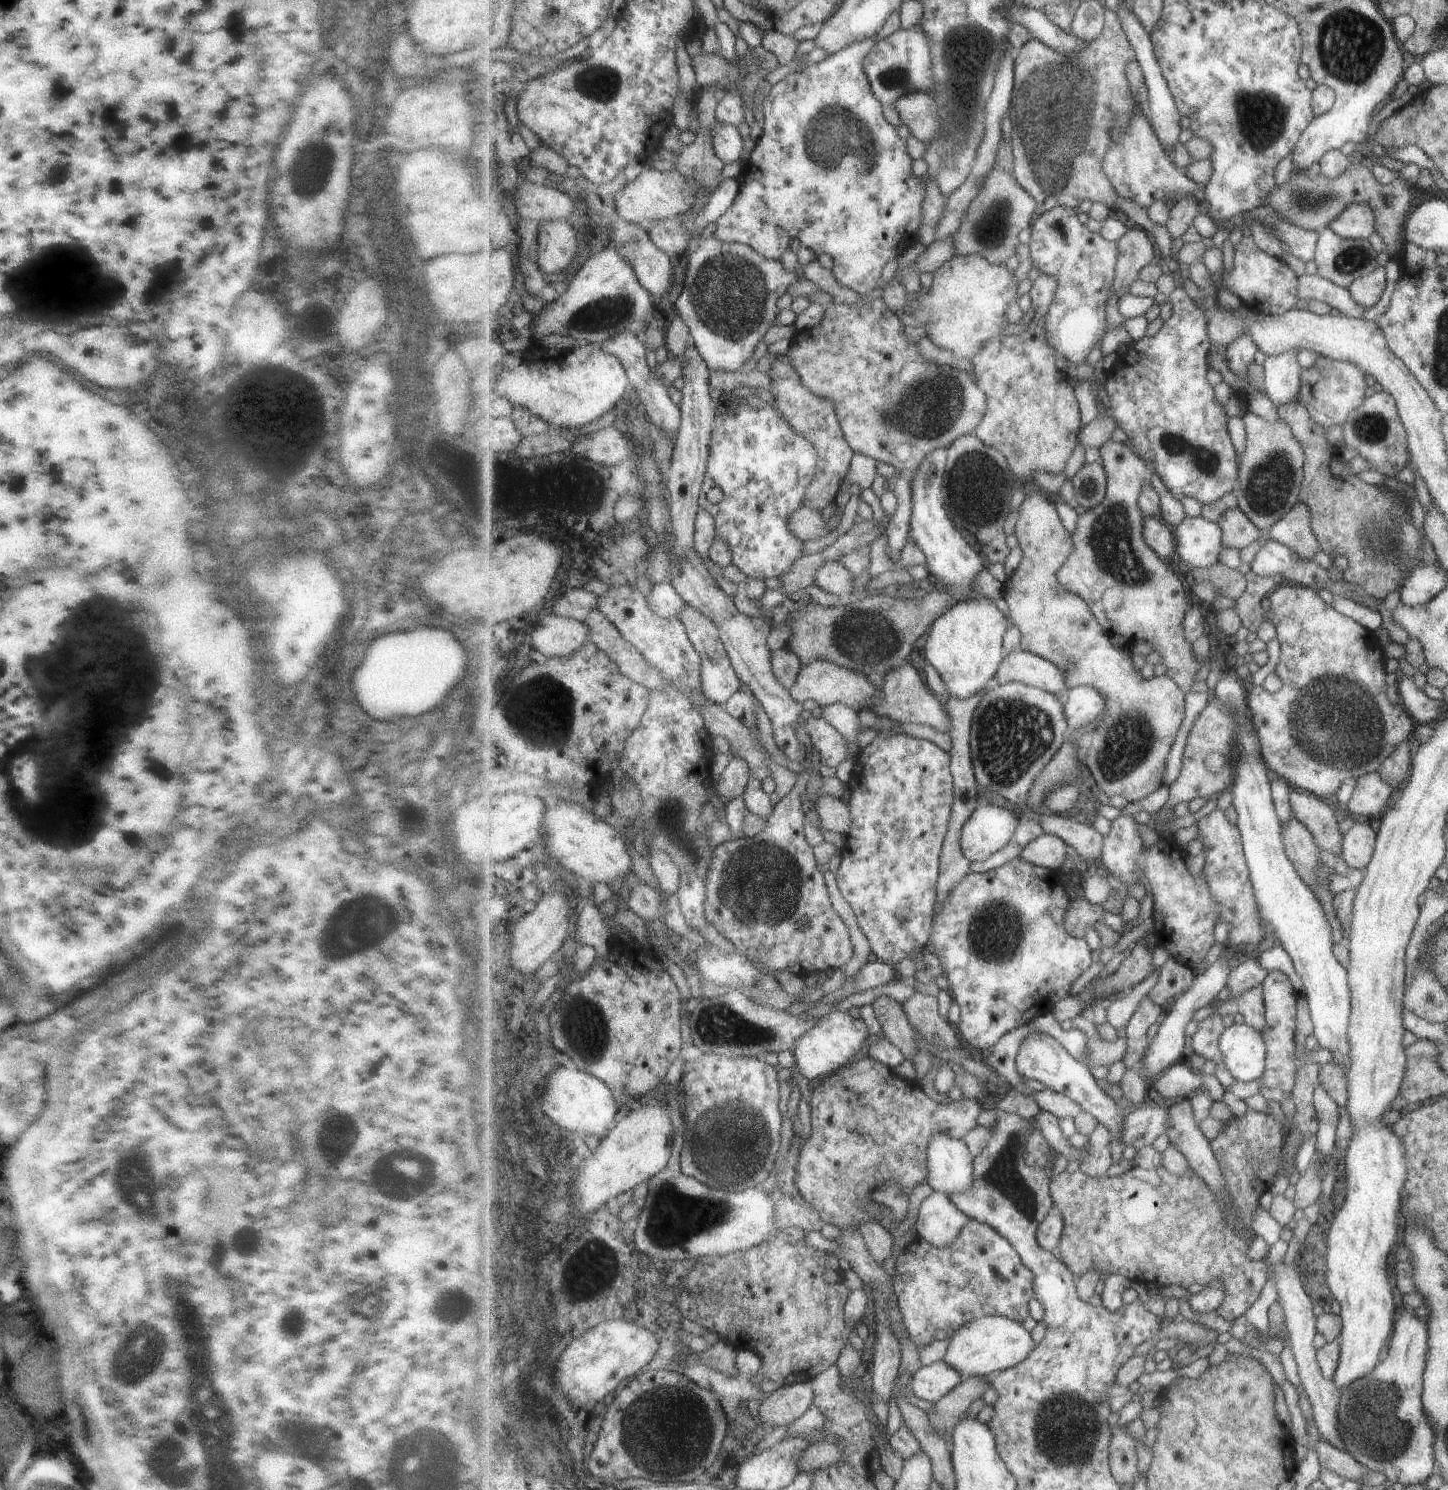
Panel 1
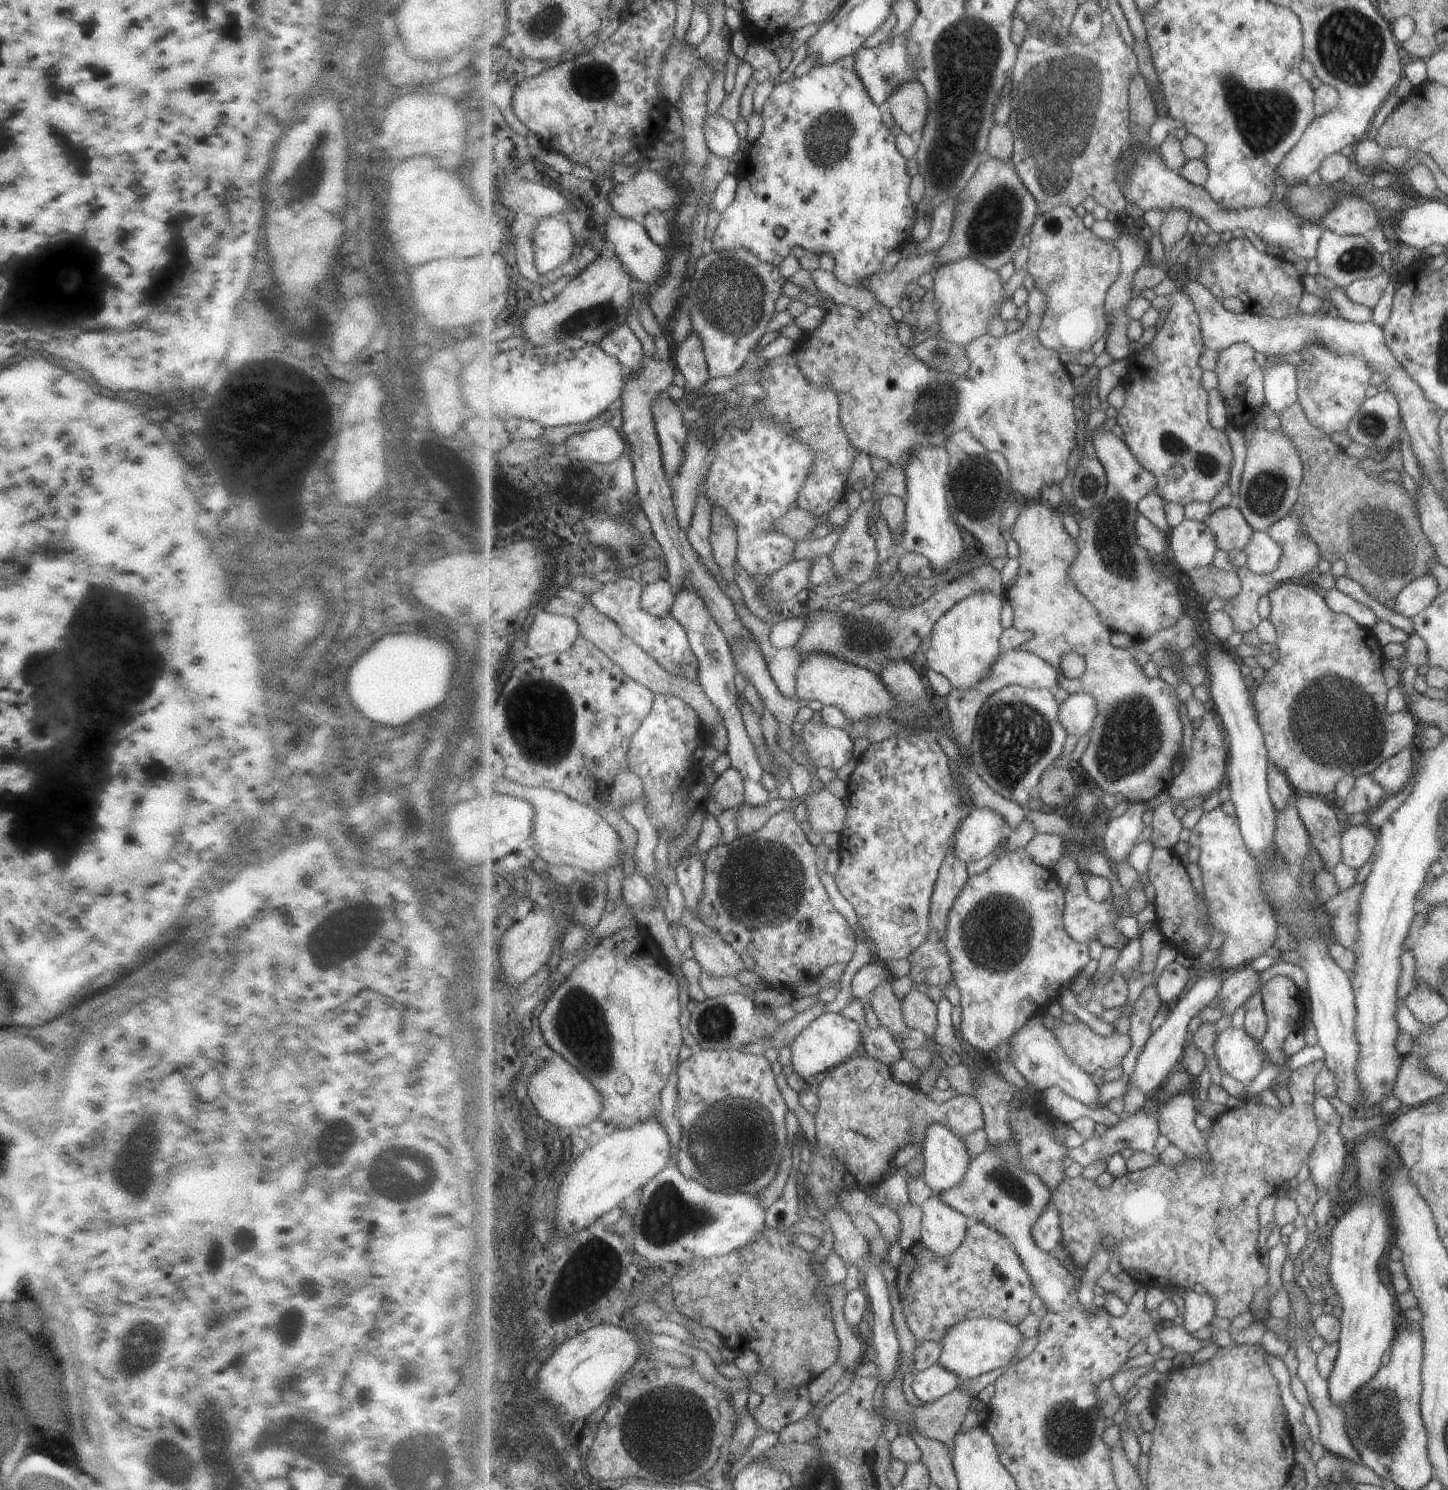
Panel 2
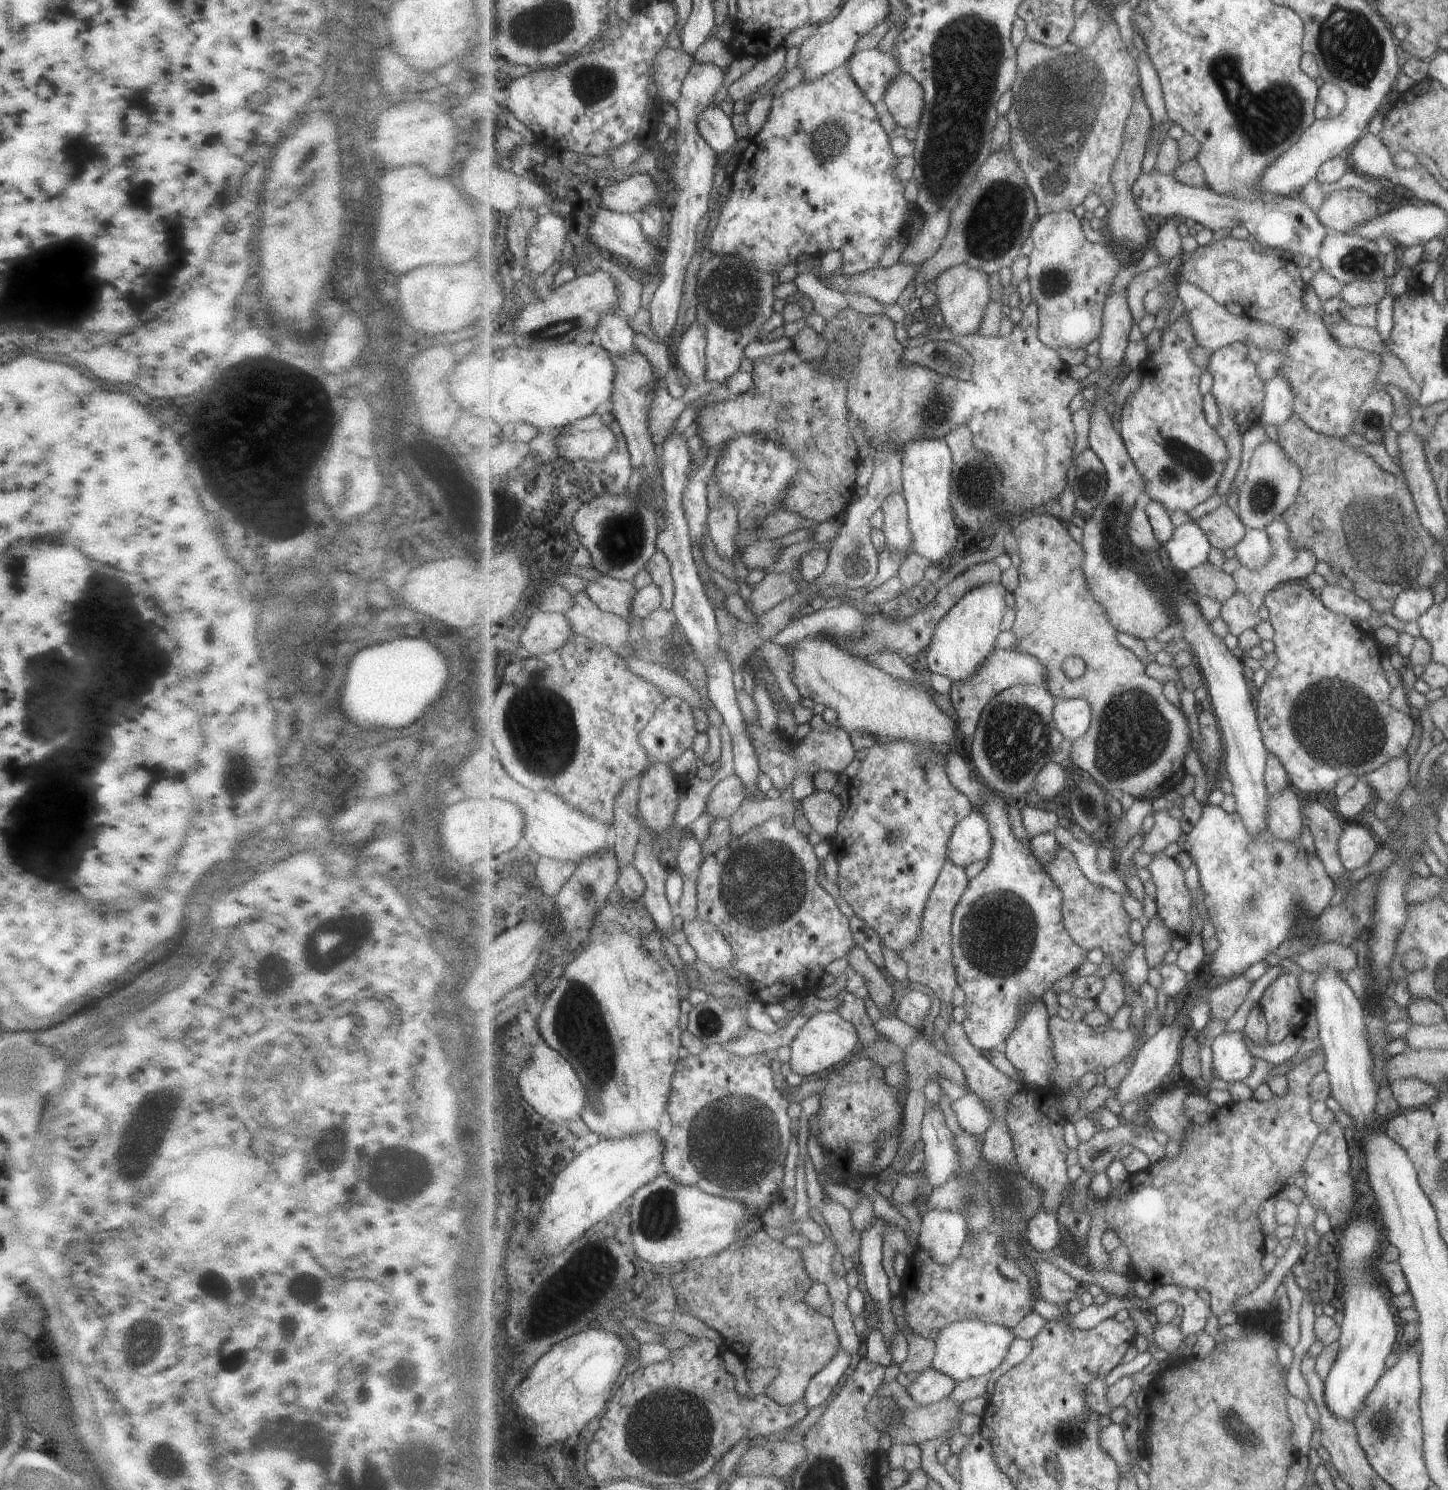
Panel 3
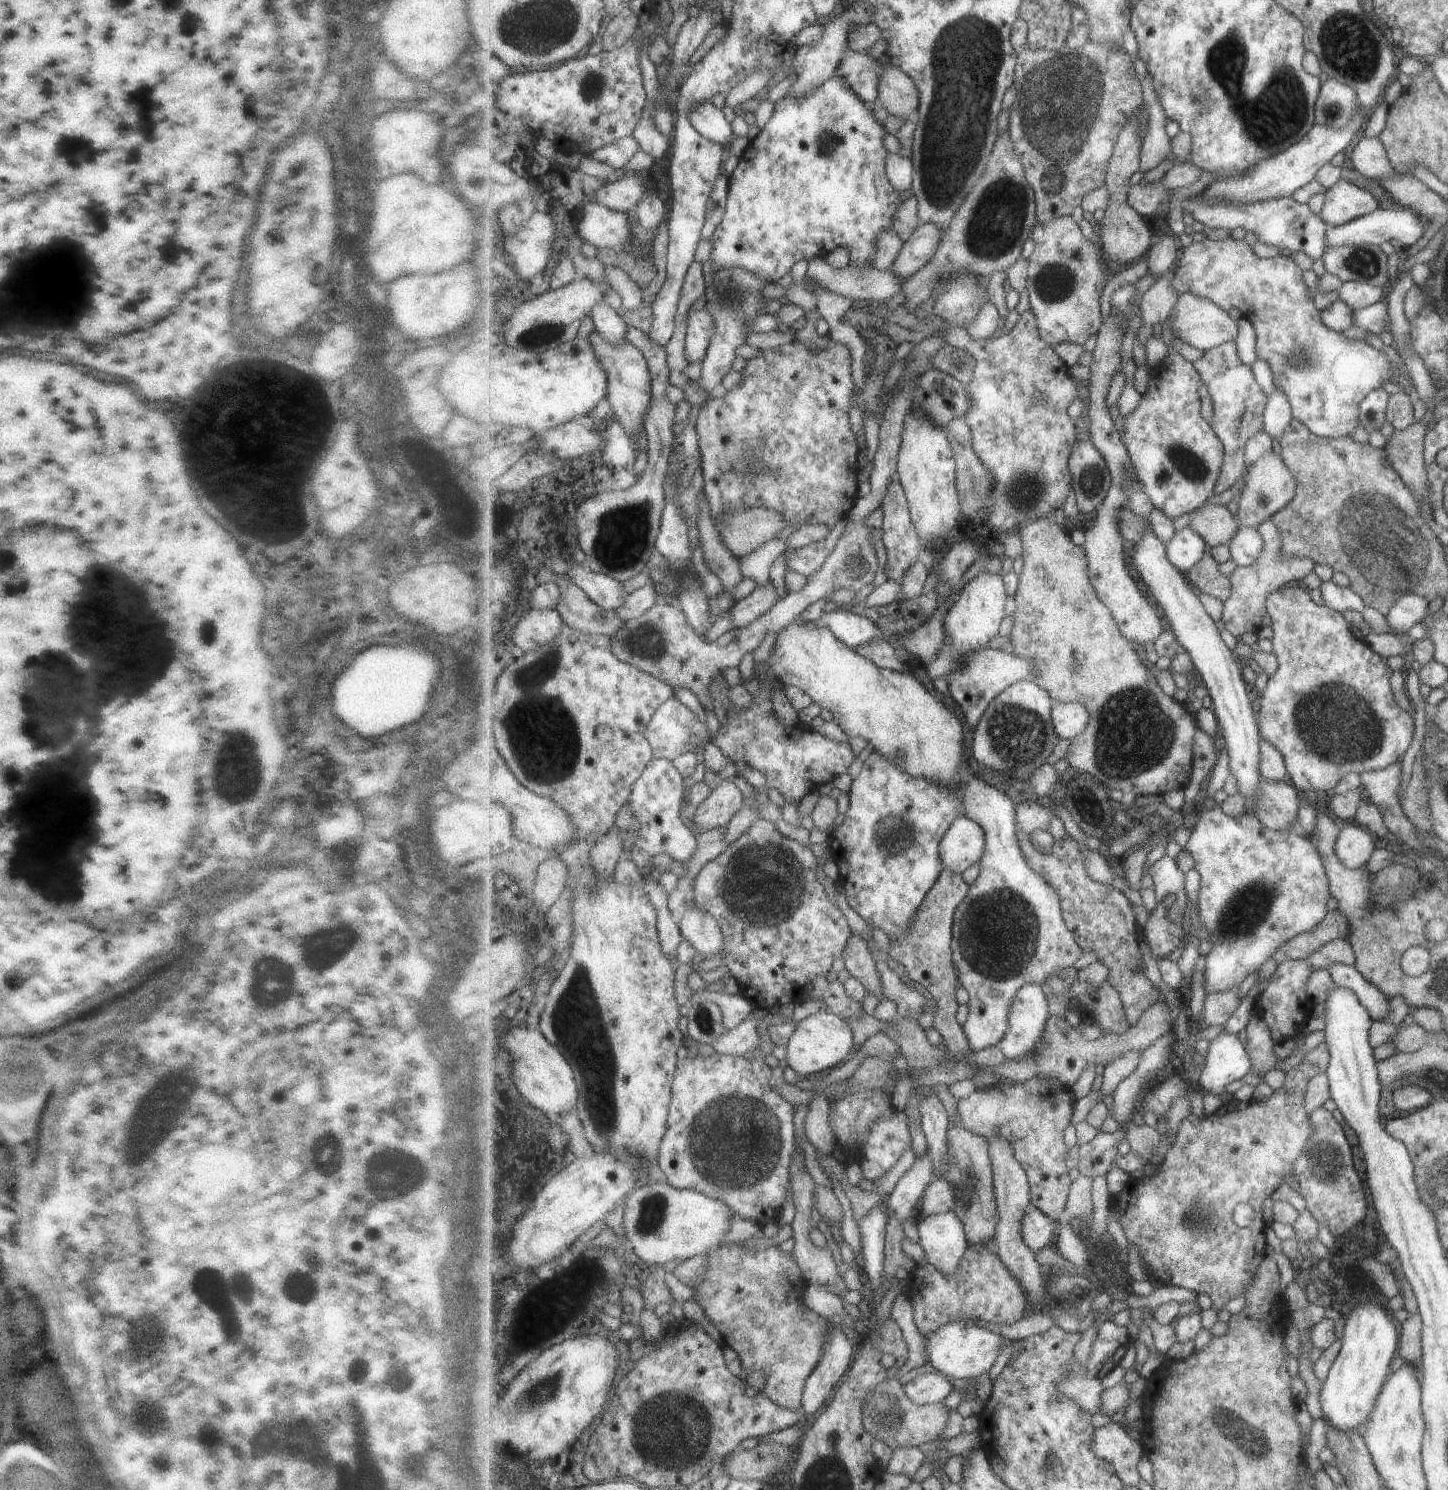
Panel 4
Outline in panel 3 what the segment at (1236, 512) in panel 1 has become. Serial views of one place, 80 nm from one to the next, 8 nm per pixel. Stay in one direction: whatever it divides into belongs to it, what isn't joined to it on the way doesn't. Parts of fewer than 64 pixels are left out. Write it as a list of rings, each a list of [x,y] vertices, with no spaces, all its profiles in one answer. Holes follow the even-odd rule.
[[[1224,502],[1195,522],[1205,531],[1213,547],[1221,551],[1235,547],[1248,533],[1248,528],[1238,514]]]

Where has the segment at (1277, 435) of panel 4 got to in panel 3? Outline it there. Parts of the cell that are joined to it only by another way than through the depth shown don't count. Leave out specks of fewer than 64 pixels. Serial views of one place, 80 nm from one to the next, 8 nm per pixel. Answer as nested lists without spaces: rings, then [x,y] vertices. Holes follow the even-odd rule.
[[[1278,372],[1271,379],[1265,379],[1264,412],[1260,418],[1262,426],[1269,424],[1279,428],[1294,414],[1294,400],[1290,382]]]

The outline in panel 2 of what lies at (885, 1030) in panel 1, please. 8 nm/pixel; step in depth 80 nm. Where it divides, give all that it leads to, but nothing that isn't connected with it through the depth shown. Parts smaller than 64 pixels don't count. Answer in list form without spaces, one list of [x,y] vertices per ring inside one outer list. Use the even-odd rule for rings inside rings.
[[[885,979],[876,989],[873,989],[868,1000],[881,1024],[890,1030],[899,1042],[908,1026],[904,1021],[902,1000],[899,1000],[895,994],[890,980]]]

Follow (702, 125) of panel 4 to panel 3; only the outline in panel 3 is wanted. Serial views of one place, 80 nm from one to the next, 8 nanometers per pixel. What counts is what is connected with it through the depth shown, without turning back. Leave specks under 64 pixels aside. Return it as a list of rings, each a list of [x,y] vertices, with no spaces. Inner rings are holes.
[[[716,105],[708,106],[698,118],[698,127],[705,140],[719,153],[723,154],[739,145],[732,118],[729,118]]]

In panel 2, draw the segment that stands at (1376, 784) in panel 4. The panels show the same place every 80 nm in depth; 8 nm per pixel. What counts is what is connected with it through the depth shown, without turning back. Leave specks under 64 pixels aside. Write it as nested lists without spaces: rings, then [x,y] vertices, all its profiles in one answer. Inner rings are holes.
[[[1402,748],[1372,772],[1373,780],[1385,789],[1386,798],[1402,790],[1407,780],[1413,776],[1414,752],[1415,749]]]

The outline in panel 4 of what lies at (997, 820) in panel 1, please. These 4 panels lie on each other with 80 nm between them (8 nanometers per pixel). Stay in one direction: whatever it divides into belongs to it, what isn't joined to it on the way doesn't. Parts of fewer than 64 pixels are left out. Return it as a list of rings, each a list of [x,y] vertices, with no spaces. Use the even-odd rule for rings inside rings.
[[[963,814],[941,840],[941,861],[945,869],[962,874],[973,864],[980,863],[986,846],[983,826]]]

